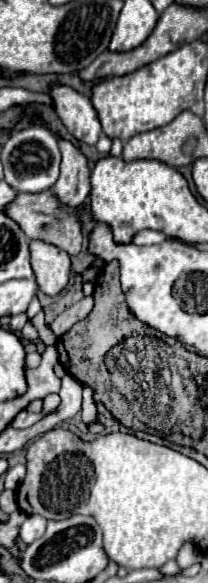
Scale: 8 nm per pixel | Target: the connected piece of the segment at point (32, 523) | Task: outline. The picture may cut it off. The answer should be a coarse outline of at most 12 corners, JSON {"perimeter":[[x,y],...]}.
{"perimeter":[[29,515],[21,525],[23,543],[45,533],[47,519]]}

